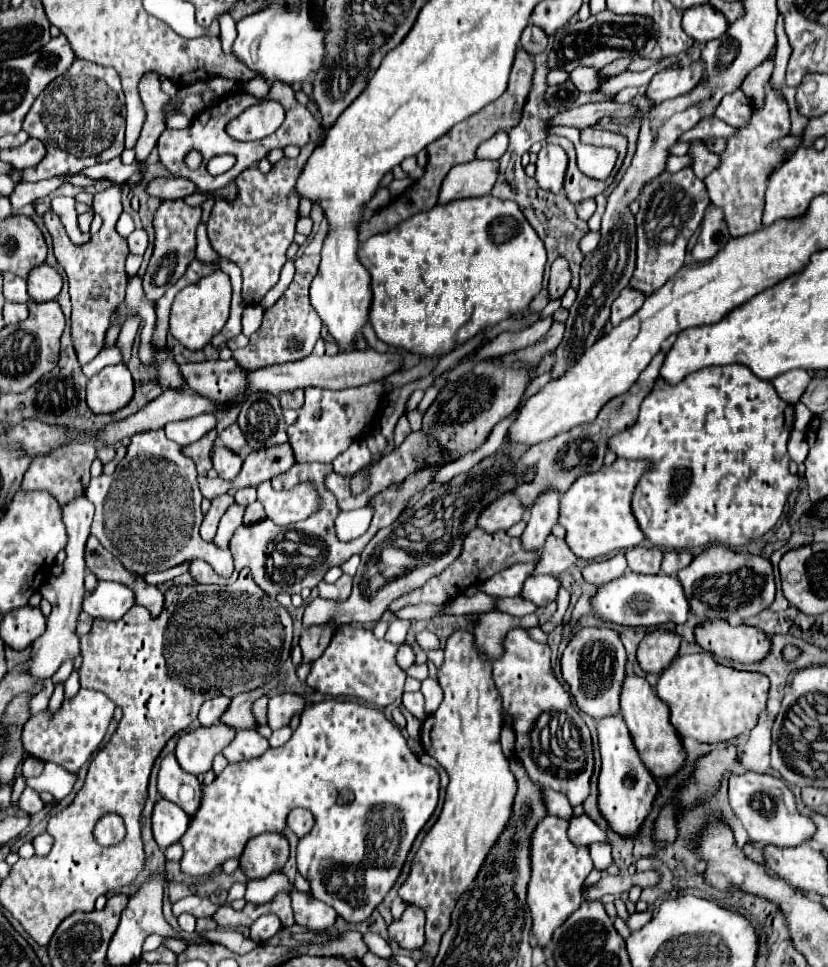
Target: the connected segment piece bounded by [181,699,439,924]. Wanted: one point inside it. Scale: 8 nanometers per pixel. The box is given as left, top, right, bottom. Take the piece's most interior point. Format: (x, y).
(348, 764)

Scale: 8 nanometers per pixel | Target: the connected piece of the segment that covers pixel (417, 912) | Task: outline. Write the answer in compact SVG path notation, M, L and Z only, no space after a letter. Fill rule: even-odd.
M409 905L399 921L393 921L389 927L389 937L399 943L405 951L421 949L425 943L425 913L417 905Z

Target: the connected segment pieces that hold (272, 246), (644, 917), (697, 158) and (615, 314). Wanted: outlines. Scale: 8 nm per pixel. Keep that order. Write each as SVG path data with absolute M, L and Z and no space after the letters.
M309 143L301 149L297 159L283 157L273 169L265 175L257 167L243 171L233 183L239 187L235 203L217 201L209 223L207 235L214 251L237 263L243 271L243 301L245 305L257 305L265 293L279 281L279 271L287 261L287 247L293 243L295 223L299 219L299 193L295 191L295 183L313 153L315 143Z
M643 911L643 913L633 913L631 917L629 917L629 921L627 921L627 925L629 925L629 929L631 931L635 931L635 929L641 929L645 923L649 923L651 921L651 917L653 917L653 913L651 911Z
M695 139L690 142L688 153L693 157L692 169L699 179L705 179L709 173L719 167L720 158L704 147L706 145L702 140Z
M623 289L619 293L619 297L613 301L611 307L611 325L619 325L623 319L631 317L645 301L645 295L641 291L633 291L633 289Z

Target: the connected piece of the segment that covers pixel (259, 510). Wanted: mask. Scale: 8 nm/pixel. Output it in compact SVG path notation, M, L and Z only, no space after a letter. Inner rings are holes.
M258 501L249 504L246 507L243 522L246 525L258 523L266 518L263 506Z

